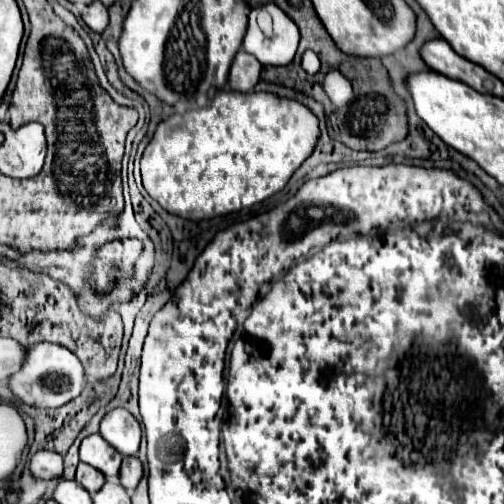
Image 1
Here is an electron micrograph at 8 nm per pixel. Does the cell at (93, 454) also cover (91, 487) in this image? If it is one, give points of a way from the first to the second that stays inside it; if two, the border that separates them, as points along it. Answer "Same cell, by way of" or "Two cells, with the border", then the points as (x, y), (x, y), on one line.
Two cells, with the border (81, 462), (87, 463), (88, 465), (94, 467), (94, 469), (98, 469), (98, 471), (101, 471), (104, 474), (105, 482)

